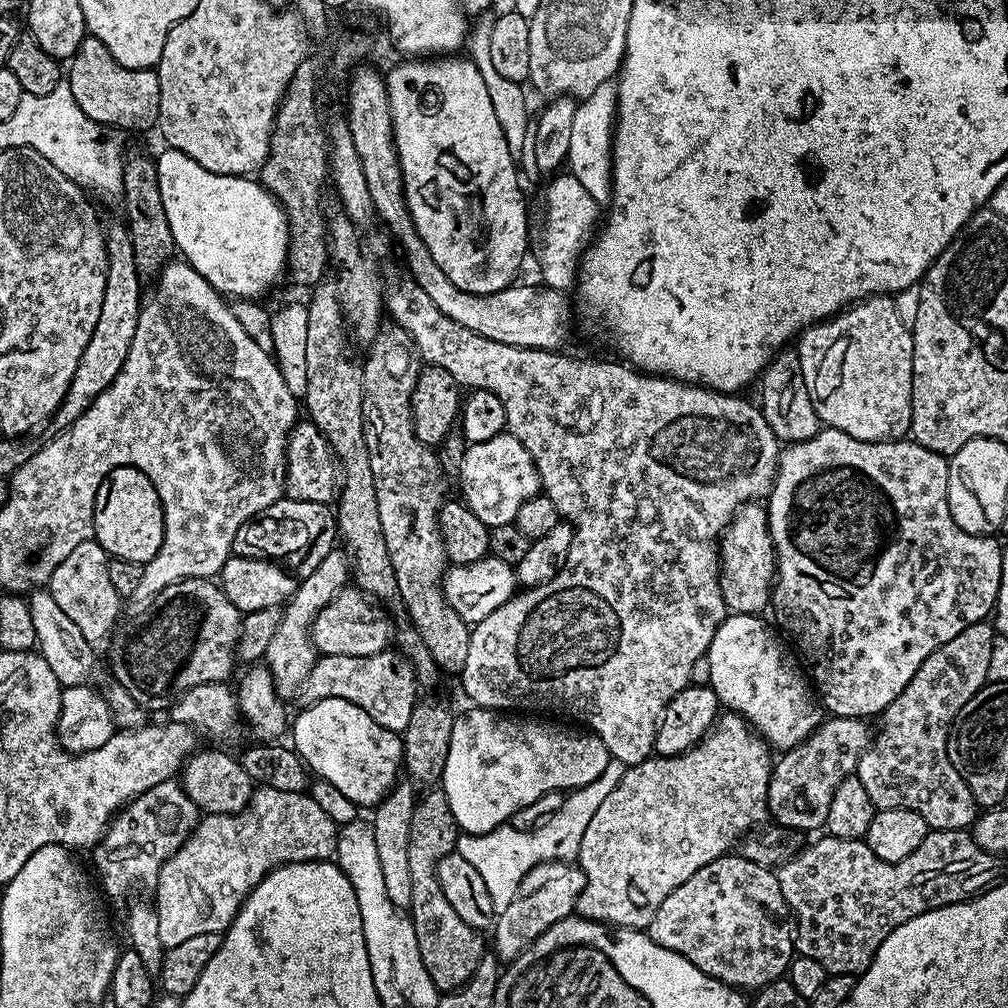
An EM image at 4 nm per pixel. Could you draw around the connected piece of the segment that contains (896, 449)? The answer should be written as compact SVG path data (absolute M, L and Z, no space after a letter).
M821 427L814 438L789 444L781 451L776 461L776 479L772 491L766 497L766 511L768 528L773 532L772 546L776 550L776 574L770 597L770 612L776 615L775 627L804 651L805 662L812 664L813 670L824 679L820 688L818 684L818 700L827 711L829 708L832 716L879 717L890 706L890 702L902 694L910 678L914 678L918 666L922 666L922 662L926 662L926 658L934 654L938 646L950 642L950 638L958 638L966 626L987 621L993 615L1005 549L1000 549L995 535L975 536L954 522L948 505L948 460L934 450L926 450L926 446L911 438L866 442L850 438L850 434L837 428Z

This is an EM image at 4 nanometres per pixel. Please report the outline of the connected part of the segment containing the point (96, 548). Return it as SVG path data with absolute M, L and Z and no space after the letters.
M95 538L82 542L82 546L77 546L58 565L58 570L54 570L46 585L54 601L58 602L59 609L82 630L82 634L91 642L98 642L104 635L107 637L121 619L122 597L110 582L109 559L108 553Z

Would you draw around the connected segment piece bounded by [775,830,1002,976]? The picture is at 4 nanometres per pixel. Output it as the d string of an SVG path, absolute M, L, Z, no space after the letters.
M964 830L929 831L914 854L906 854L902 862L893 864L878 858L864 840L843 840L827 834L821 836L821 840L814 841L809 848L801 847L789 856L775 869L775 874L785 905L791 915L792 912L796 915L795 951L814 958L814 962L822 962L829 974L856 976L865 972L876 957L878 946L882 946L884 939L895 928L902 926L902 922L910 922L910 918L918 918L918 914L926 914L935 908L971 900L1001 879L1001 857L991 856L982 850L982 846L975 844Z

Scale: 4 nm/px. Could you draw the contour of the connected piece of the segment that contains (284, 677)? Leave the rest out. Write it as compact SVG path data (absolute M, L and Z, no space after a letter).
M333 550L327 554L326 558L322 558L322 562L318 562L318 566L311 574L303 577L297 583L296 593L288 599L287 604L283 605L278 630L274 630L274 638L270 638L270 646L266 646L266 654L263 659L263 663L272 676L272 685L276 687L276 693L279 694L281 700L291 701L291 696L295 697L299 693L300 685L304 683L306 674L312 669L318 658L317 650L312 644L312 623L316 617L316 612L322 610L322 606L326 606L326 602L330 602L330 598L339 594L349 583L349 580L350 569L347 555L343 551Z

